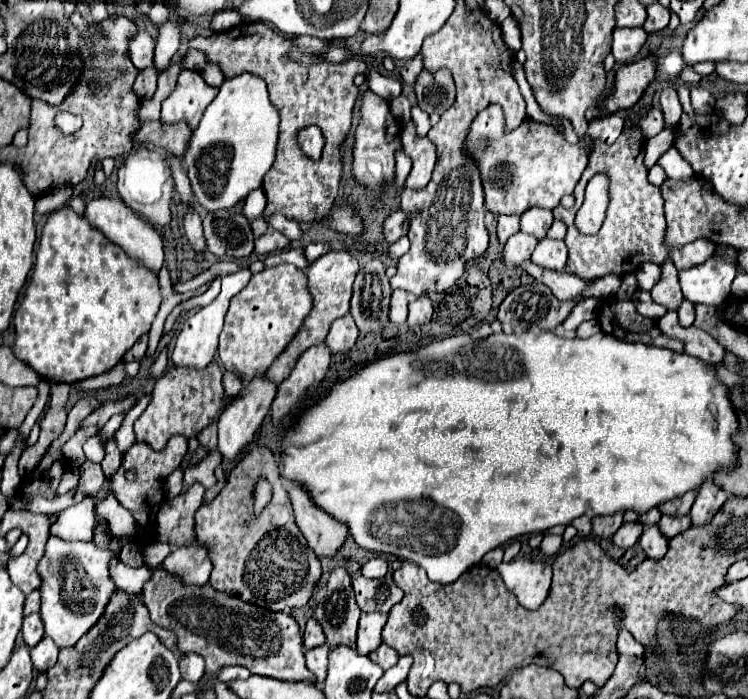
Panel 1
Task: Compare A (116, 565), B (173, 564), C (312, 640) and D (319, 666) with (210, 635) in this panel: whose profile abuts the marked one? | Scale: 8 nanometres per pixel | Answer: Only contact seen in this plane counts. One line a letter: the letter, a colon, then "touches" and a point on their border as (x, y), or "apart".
A: touches (145, 581)
B: touches (179, 581)
C: touches (302, 641)
D: touches (308, 668)

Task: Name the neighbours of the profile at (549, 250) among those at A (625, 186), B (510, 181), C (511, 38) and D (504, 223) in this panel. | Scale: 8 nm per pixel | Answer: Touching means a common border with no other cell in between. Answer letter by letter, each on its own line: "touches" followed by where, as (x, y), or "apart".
A: touches (567, 253)
B: apart
C: apart
D: apart

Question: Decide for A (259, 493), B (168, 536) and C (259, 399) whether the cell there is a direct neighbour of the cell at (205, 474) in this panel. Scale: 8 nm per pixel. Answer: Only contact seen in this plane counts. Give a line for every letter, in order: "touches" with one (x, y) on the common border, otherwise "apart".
A: apart
B: touches (198, 483)
C: touches (220, 452)

